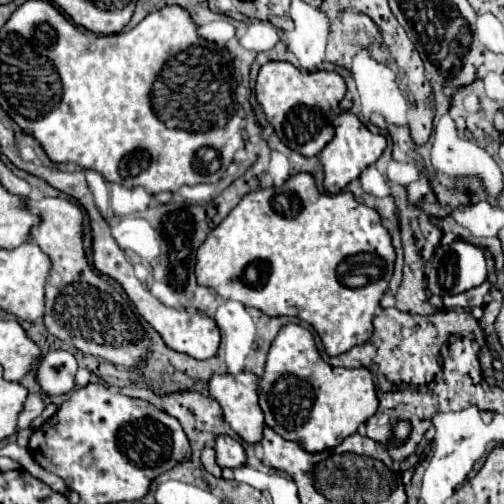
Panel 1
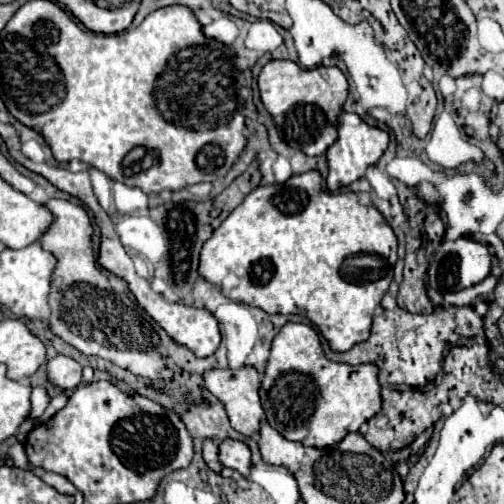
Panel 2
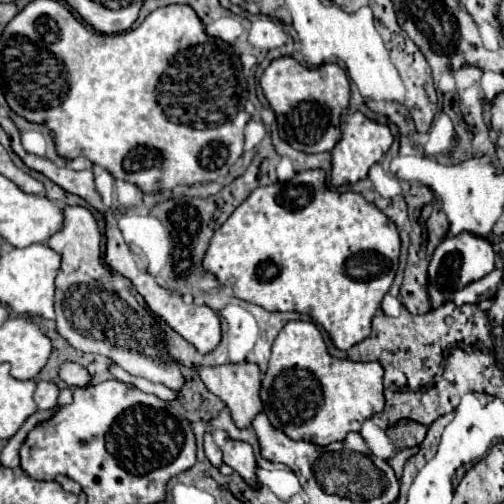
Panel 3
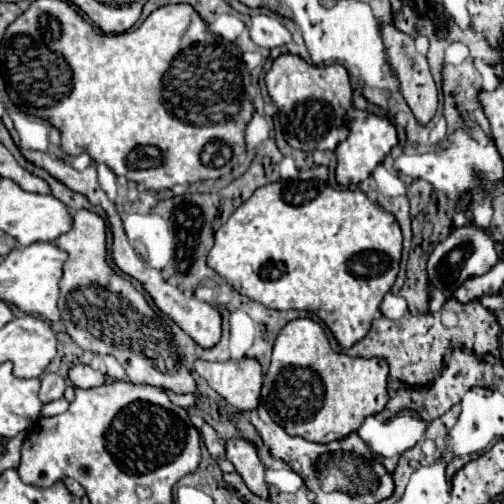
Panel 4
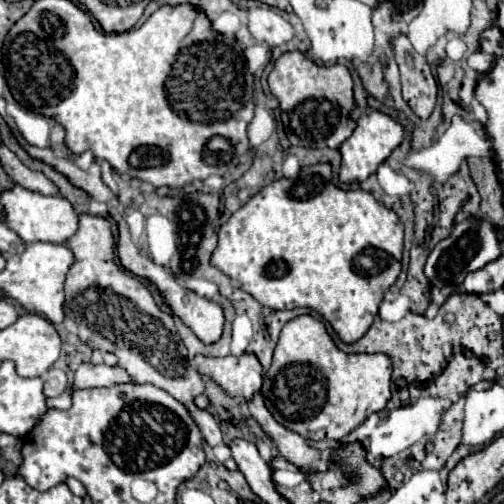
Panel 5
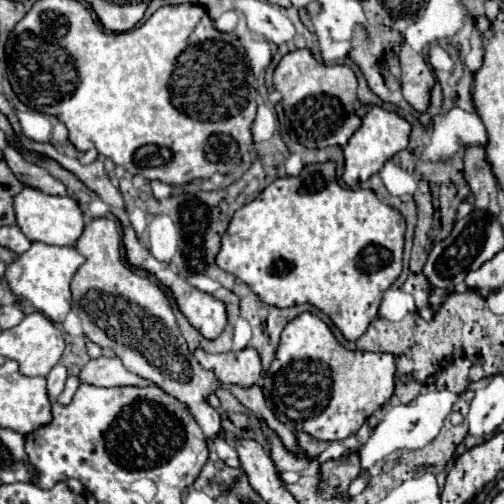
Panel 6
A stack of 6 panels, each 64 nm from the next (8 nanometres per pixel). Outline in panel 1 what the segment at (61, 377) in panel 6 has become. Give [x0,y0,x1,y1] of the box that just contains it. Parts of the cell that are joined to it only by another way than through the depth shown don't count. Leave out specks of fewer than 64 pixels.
[18,394,46,428]

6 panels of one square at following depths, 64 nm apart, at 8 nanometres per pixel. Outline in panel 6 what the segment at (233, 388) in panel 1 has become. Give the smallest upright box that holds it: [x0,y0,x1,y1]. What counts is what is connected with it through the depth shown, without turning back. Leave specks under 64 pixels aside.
[194,348,262,386]

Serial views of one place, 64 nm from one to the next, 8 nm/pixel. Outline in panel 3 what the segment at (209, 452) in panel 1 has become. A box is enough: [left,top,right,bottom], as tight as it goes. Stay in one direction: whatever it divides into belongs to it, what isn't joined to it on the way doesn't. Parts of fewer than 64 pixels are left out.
[204,432,222,468]

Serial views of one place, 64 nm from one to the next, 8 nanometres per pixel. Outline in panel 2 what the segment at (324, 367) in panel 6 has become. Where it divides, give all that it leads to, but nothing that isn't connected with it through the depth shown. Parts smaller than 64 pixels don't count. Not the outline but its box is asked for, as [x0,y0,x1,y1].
[260,322,382,448]

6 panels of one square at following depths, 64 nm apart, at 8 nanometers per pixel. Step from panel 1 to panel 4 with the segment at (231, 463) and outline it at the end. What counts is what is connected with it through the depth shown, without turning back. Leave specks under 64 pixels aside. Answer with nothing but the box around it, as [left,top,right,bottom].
[226,438,270,498]

